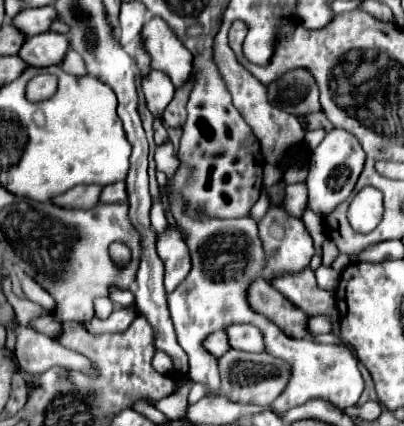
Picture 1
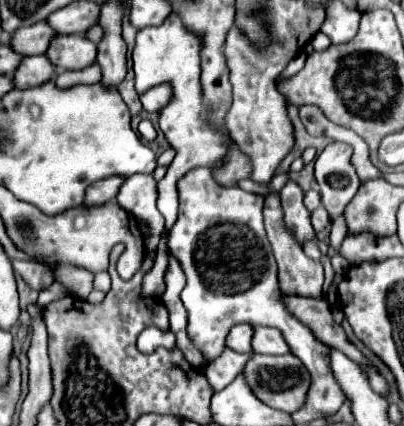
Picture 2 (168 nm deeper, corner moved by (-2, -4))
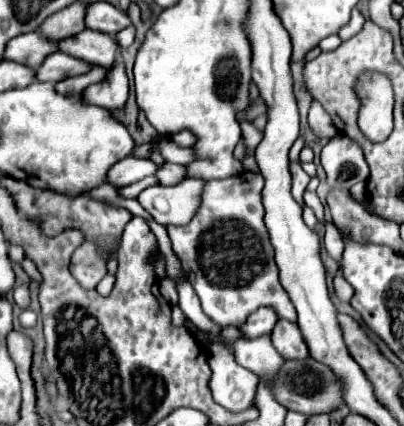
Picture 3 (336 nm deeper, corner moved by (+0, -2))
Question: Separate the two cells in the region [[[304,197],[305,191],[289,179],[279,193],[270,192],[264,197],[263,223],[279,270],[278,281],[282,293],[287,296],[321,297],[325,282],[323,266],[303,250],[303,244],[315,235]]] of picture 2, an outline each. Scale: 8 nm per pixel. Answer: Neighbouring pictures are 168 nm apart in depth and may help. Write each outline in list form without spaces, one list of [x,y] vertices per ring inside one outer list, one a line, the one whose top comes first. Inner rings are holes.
[[[288,180],[279,192],[284,221],[295,231],[299,244],[304,244],[315,235],[309,210],[304,205],[305,191],[294,180]]]
[[[270,192],[264,197],[263,223],[274,259],[276,259],[279,286],[287,296],[321,297],[323,296],[324,270],[320,261],[314,260],[304,252],[303,244],[299,244],[295,231],[284,221],[284,211],[279,193]]]

